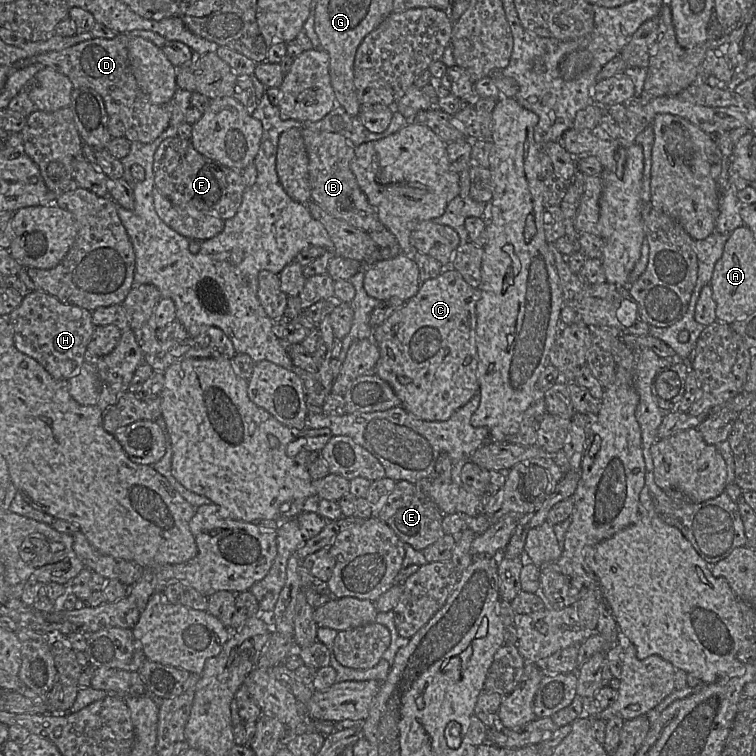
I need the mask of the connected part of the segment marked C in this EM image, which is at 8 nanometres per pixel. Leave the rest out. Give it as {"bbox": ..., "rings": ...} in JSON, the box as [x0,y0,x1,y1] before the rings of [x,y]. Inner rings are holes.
{"bbox":[373,266,480,421],"rings":[[[444,266],[439,276],[422,282],[413,298],[374,328],[373,340],[380,349],[374,373],[393,388],[401,406],[414,416],[446,421],[479,392],[476,306],[480,298],[479,288],[469,284],[453,266]]]}

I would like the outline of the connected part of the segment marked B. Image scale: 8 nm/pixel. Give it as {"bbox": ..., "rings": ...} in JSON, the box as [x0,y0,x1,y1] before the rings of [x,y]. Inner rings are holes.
{"bbox":[301,127,386,232],"rings":[[[302,127],[301,134],[309,158],[311,200],[334,217],[363,231],[374,232],[386,228],[376,209],[369,203],[365,193],[359,187],[352,172],[351,162],[355,156],[355,147],[349,140],[338,133],[305,127]]]}

